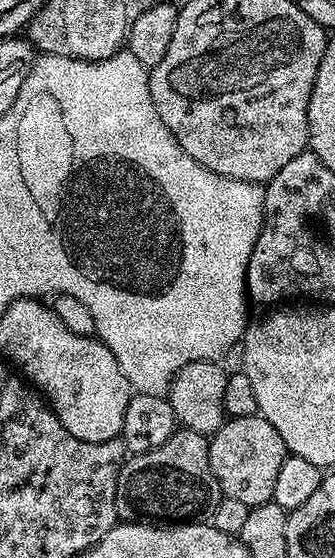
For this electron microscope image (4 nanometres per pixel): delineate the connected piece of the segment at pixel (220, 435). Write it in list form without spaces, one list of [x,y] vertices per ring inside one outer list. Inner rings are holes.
[[[261,416],[231,417],[224,420],[223,426],[216,433],[210,434],[207,446],[209,447],[209,467],[213,467],[213,475],[219,484],[219,491],[223,497],[238,499],[246,505],[260,505],[271,500],[273,486],[277,474],[281,471],[281,463],[289,456],[287,444],[277,435],[277,427]]]

